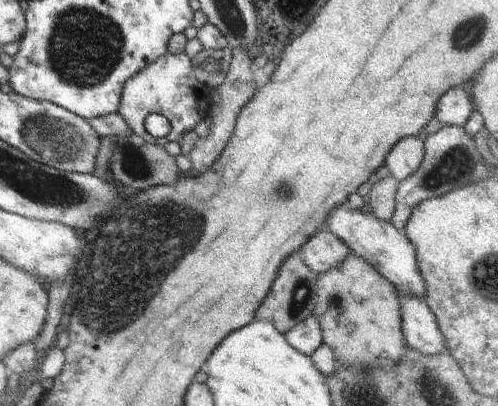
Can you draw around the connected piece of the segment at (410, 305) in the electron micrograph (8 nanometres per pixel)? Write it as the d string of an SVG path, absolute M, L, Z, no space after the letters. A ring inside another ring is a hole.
M398 294L401 304L401 327L408 348L426 356L447 352L446 341L438 326L437 318L425 299Z

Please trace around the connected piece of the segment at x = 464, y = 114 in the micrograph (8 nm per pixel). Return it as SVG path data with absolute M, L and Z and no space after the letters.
M460 86L451 88L438 99L435 116L444 125L464 126L475 109L467 86Z

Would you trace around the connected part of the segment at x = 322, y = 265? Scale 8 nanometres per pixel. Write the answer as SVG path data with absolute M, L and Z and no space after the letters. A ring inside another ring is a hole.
M326 223L301 248L304 262L319 275L335 269L350 255L349 248L330 232Z

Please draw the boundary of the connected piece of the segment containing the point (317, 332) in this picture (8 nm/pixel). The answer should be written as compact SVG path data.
M314 316L308 317L284 335L294 350L308 357L314 354L314 351L323 343L321 324Z

